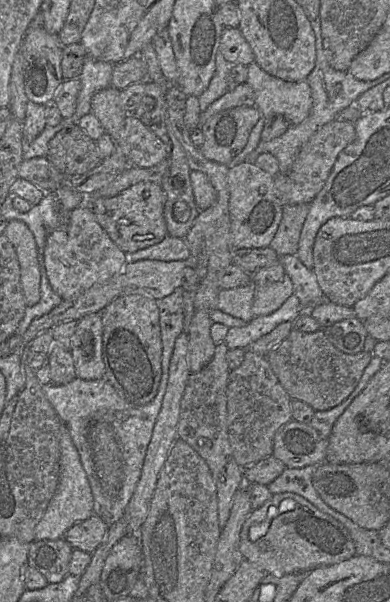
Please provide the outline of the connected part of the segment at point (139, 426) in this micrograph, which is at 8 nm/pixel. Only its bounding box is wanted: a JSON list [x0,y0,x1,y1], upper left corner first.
[43,288,183,527]

